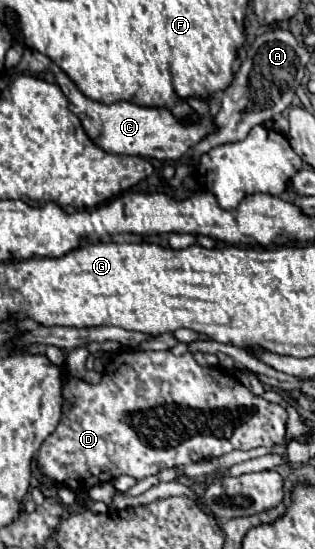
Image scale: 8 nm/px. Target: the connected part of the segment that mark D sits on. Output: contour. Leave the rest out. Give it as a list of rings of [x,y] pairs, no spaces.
[[[121,350],[107,364],[99,384],[91,386],[67,374],[63,386],[63,418],[57,430],[41,444],[37,466],[55,484],[75,492],[89,490],[99,482],[111,482],[121,474],[143,480],[161,468],[187,466],[231,450],[273,446],[279,444],[285,434],[287,412],[281,406],[255,396],[219,366],[199,366],[191,352],[175,356],[171,350]]]

